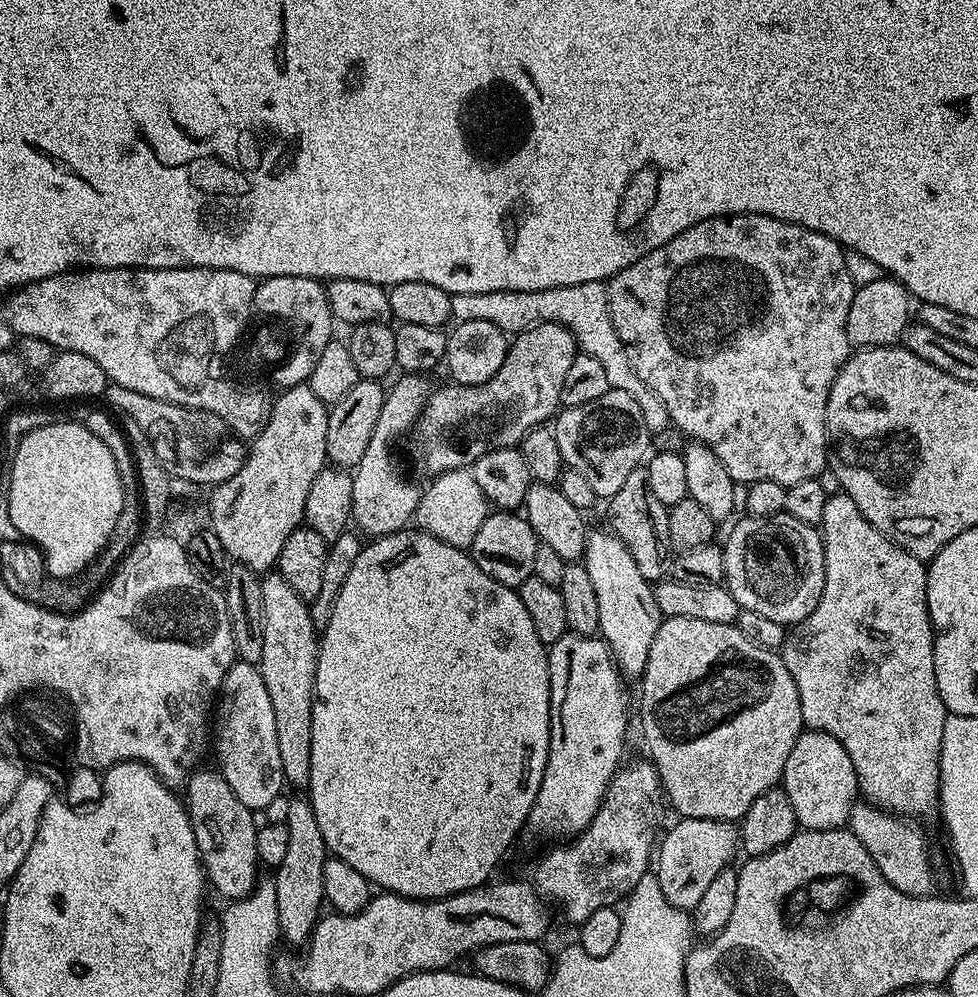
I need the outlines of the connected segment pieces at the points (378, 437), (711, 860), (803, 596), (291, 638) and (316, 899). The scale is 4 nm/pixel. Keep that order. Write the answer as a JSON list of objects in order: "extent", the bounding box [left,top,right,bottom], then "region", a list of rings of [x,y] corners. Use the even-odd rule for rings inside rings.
[{"extent":[350,374,430,538],"region":[[[404,374],[399,378],[401,380],[393,388],[389,387],[385,391],[382,414],[378,414],[378,426],[374,426],[374,434],[370,434],[370,446],[366,446],[362,462],[358,462],[352,472],[354,496],[350,520],[365,537],[368,535],[368,538],[405,531],[413,523],[420,501],[421,489],[415,488],[396,469],[396,464],[392,461],[392,447],[399,436],[409,435],[416,419],[423,412],[424,404],[430,395],[427,380],[429,377],[424,374]]]},{"extent":[654,816,738,910],"region":[[[686,816],[677,821],[668,833],[663,833],[659,841],[654,874],[670,906],[691,910],[698,906],[710,882],[714,882],[714,878],[718,878],[718,874],[722,874],[722,870],[733,863],[732,859],[738,853],[738,828],[731,820]]]},{"extent":[723,514,826,626],"region":[[[786,514],[778,516],[745,515],[732,528],[728,541],[723,541],[724,579],[727,590],[737,600],[740,608],[755,610],[773,622],[785,626],[801,624],[818,606],[826,578],[824,538],[813,525],[798,522]]]},{"extent":[259,570,318,790],"region":[[[272,570],[261,579],[262,614],[262,658],[259,662],[262,682],[270,693],[270,702],[274,705],[274,726],[278,730],[278,751],[282,757],[282,770],[285,781],[296,790],[303,789],[310,778],[310,730],[312,729],[312,702],[316,699],[316,653],[318,651],[318,630],[312,621],[309,601],[303,600],[290,587],[290,582],[282,578],[279,572]]]},{"extent":[274,794,330,946],"region":[[[296,794],[296,797],[293,795],[289,799],[284,823],[290,830],[287,853],[284,855],[282,866],[274,869],[274,894],[278,902],[278,926],[282,940],[288,944],[304,946],[312,937],[314,926],[320,919],[322,909],[326,904],[322,870],[330,858],[330,853],[322,838],[322,830],[318,827],[318,818],[314,818],[312,801],[307,795]]]}]

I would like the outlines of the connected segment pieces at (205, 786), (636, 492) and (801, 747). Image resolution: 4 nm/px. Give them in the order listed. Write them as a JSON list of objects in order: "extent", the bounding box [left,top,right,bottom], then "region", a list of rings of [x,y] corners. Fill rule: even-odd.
[{"extent":[186,767,262,902],"region":[[[197,767],[188,777],[186,785],[186,807],[200,851],[200,863],[204,865],[207,883],[216,887],[218,895],[225,896],[225,901],[228,902],[241,900],[255,890],[258,883],[256,871],[261,871],[262,868],[256,845],[258,820],[252,817],[255,816],[253,809],[238,802],[223,771],[215,767],[204,767]]]},{"extent":[607,467,674,582],"region":[[[647,467],[635,468],[626,477],[626,482],[622,482],[618,494],[610,497],[607,504],[607,527],[622,541],[626,550],[630,550],[630,558],[634,558],[638,570],[642,570],[650,582],[663,581],[671,573],[674,555],[670,546],[668,509],[662,502],[658,502],[658,498],[654,498],[654,494],[650,494]]]},{"extent":[782,730,858,832],"region":[[[805,730],[794,742],[794,750],[786,758],[782,787],[790,798],[790,806],[794,806],[797,825],[809,832],[845,827],[858,803],[856,771],[850,754],[846,754],[838,738],[819,730]]]}]

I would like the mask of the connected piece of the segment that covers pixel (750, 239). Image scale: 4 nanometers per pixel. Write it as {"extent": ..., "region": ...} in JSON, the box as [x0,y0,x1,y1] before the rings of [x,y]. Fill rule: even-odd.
{"extent":[607,214,857,488],"region":[[[733,214],[730,216],[713,216],[710,220],[704,220],[701,224],[695,224],[693,228],[687,228],[685,232],[679,232],[670,242],[666,242],[661,248],[656,248],[648,252],[638,262],[623,268],[617,272],[611,280],[607,281],[608,286],[608,313],[614,322],[614,330],[618,330],[618,338],[622,338],[622,346],[626,346],[626,354],[630,358],[630,366],[638,370],[638,378],[662,398],[662,406],[666,406],[671,427],[677,433],[683,434],[689,441],[704,444],[710,450],[714,450],[714,455],[718,457],[718,462],[726,466],[726,474],[735,480],[737,484],[750,485],[754,482],[778,482],[783,488],[789,488],[794,482],[806,482],[814,480],[819,476],[820,471],[828,467],[828,435],[826,434],[826,402],[830,398],[830,386],[834,386],[834,378],[842,370],[850,355],[850,345],[846,334],[846,318],[850,314],[850,302],[856,293],[857,284],[850,278],[850,270],[846,270],[845,249],[841,248],[840,243],[831,240],[826,234],[815,232],[809,228],[804,228],[801,224],[789,224],[787,220],[775,220],[773,216],[757,216],[755,214]]]}

